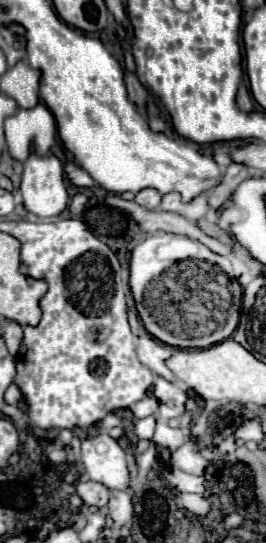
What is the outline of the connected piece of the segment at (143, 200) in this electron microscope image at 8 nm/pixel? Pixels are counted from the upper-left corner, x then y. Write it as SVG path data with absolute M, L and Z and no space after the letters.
M142 189L136 193L136 199L134 199L138 205L146 207L146 209L158 209L160 201L162 201L162 195L156 191L156 189Z

